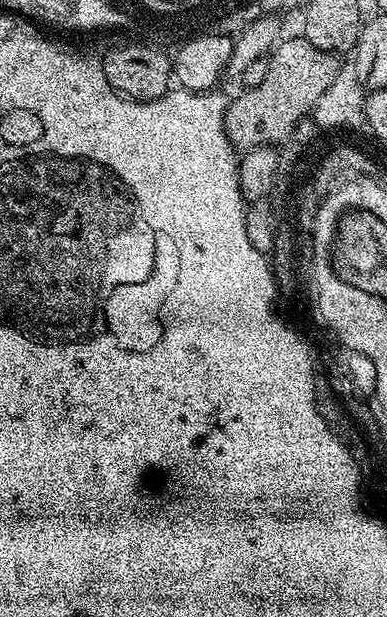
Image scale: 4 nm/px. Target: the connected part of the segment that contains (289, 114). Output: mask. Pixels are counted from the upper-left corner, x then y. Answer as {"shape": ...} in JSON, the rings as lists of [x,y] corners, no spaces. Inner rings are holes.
{"shape":[[[298,34],[282,42],[268,56],[268,78],[264,78],[260,86],[245,89],[242,99],[234,104],[234,108],[226,106],[226,117],[222,124],[228,139],[232,138],[239,145],[256,145],[259,140],[270,140],[270,137],[289,131],[290,124],[317,99],[318,93],[326,88],[334,75],[334,63],[338,58],[333,53],[316,49]]]}

